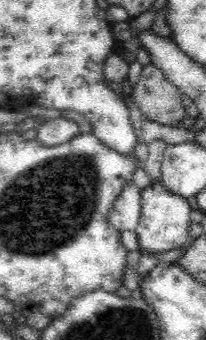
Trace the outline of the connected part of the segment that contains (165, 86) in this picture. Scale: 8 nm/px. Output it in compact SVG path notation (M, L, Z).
M144 66L140 74L140 80L133 87L132 99L141 113L152 122L162 126L176 126L186 118L182 104L183 94L177 86L174 86L157 66Z

